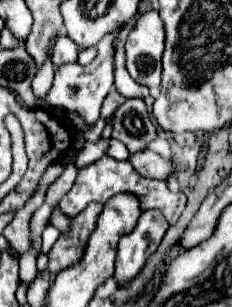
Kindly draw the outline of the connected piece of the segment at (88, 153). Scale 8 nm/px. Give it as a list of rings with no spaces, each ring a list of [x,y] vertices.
[[[107,138],[107,140],[101,140],[97,146],[83,148],[83,150],[79,152],[79,156],[77,156],[77,168],[87,166],[87,164],[91,164],[91,162],[99,160],[99,158],[107,152],[107,148],[109,148],[109,138]]]

